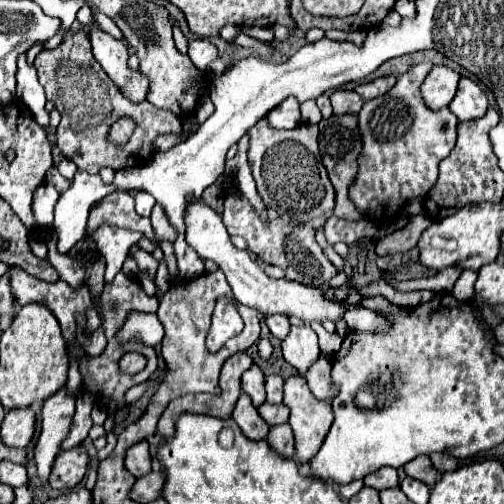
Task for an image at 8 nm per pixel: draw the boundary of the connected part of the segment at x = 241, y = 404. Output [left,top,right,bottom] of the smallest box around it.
[233,394,269,440]

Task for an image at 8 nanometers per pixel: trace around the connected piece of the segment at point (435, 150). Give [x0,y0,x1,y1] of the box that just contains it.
[349,62,457,226]

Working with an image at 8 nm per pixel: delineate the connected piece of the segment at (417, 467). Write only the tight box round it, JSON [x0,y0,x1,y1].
[405,456,439,486]

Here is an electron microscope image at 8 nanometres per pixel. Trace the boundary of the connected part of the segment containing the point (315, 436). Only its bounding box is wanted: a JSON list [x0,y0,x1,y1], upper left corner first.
[283,374,333,462]

